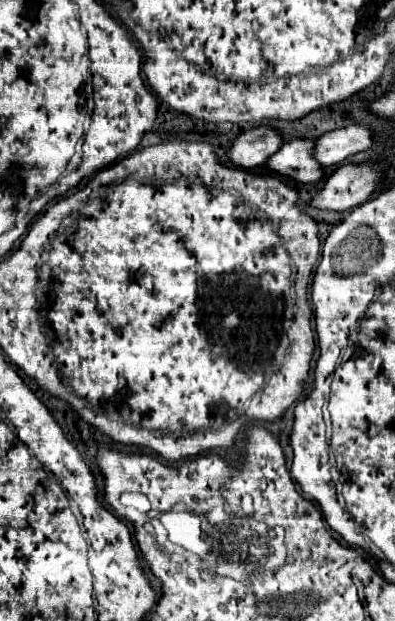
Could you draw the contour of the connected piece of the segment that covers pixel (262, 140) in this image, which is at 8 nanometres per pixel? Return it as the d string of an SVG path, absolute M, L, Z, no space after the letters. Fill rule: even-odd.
M253 128L247 132L241 132L235 142L227 148L229 160L237 168L257 168L261 166L271 154L275 154L281 148L283 140L281 136L271 128Z

